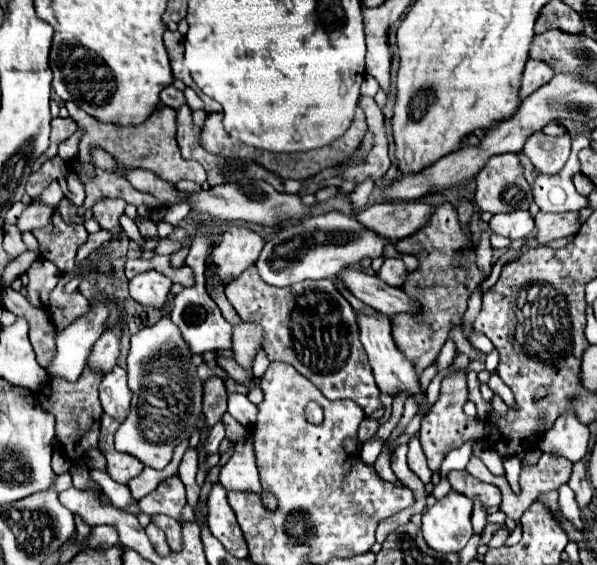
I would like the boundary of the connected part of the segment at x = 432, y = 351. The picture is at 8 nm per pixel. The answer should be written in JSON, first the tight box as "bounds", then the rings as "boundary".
{"bounds":[392,203,488,375],"boundary":[[[450,203],[438,205],[432,221],[416,235],[396,241],[398,251],[412,253],[420,261],[420,267],[408,275],[402,289],[422,305],[422,313],[416,317],[406,313],[392,317],[392,337],[398,349],[414,363],[418,375],[436,361],[448,337],[448,331],[454,325],[460,325],[462,315],[466,313],[468,307],[468,297],[488,277],[488,273],[478,269],[474,249],[470,251],[468,257],[462,257],[462,261],[458,261],[458,253],[464,247],[472,247],[472,237],[462,229],[458,221],[458,213]]]}

